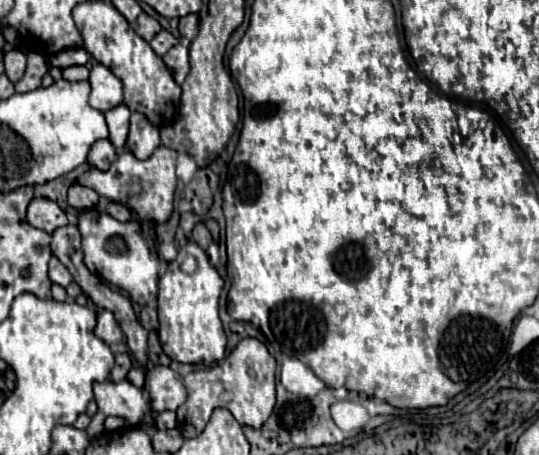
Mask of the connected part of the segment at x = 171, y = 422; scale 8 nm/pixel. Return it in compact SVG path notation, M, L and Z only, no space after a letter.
M164 411L156 414L156 428L158 428L158 430L168 430L168 428L176 428L176 426L176 412Z

